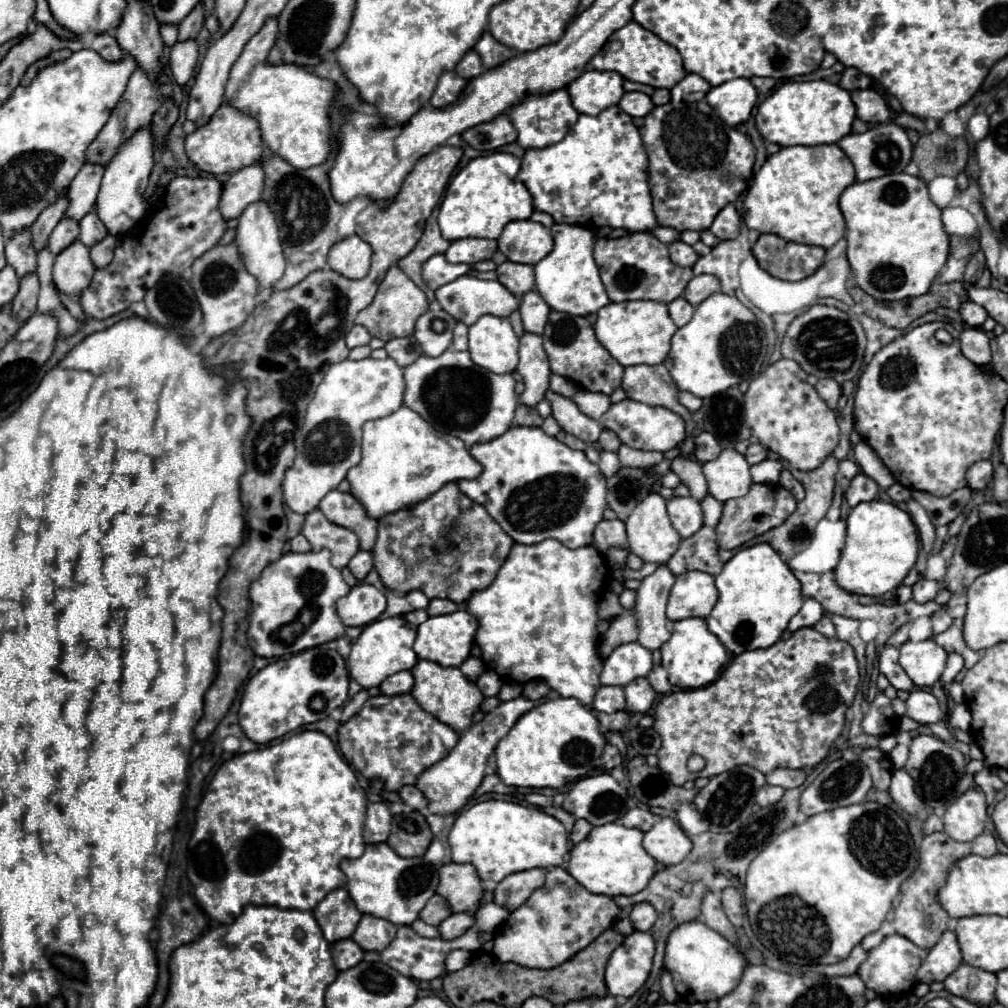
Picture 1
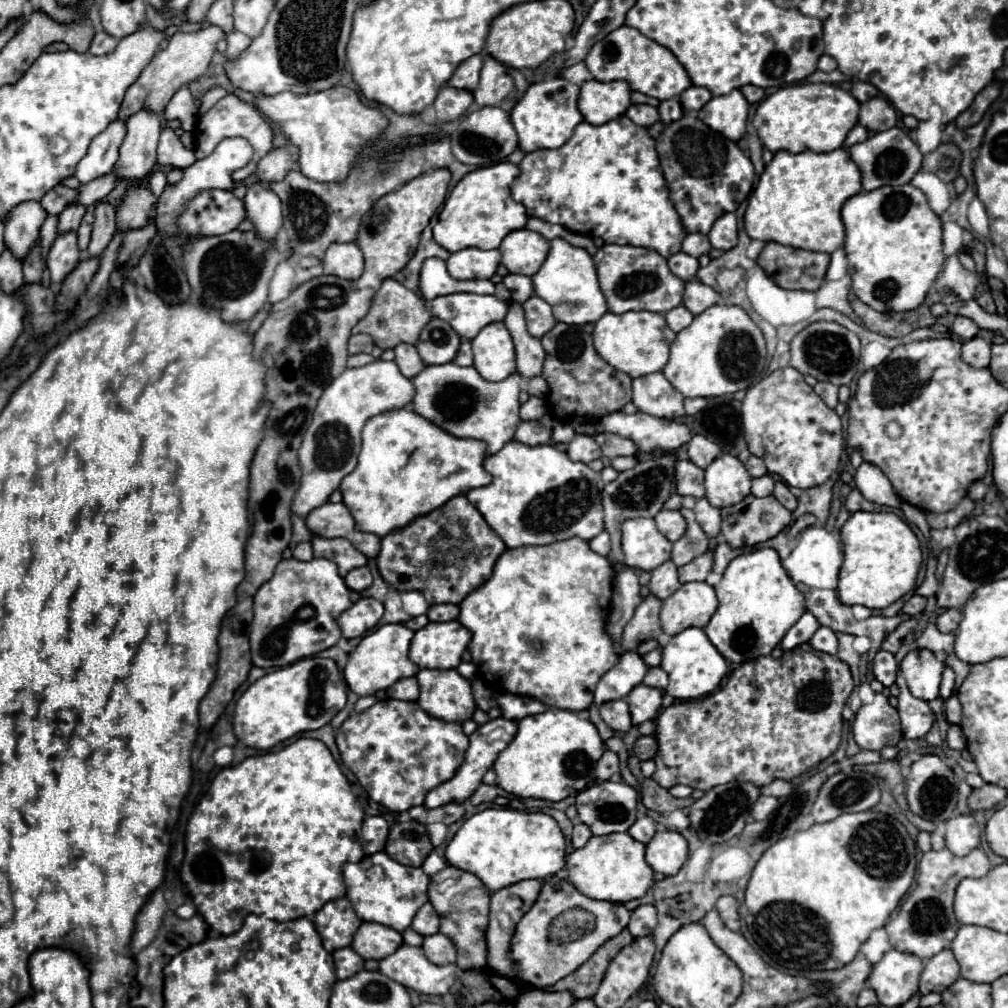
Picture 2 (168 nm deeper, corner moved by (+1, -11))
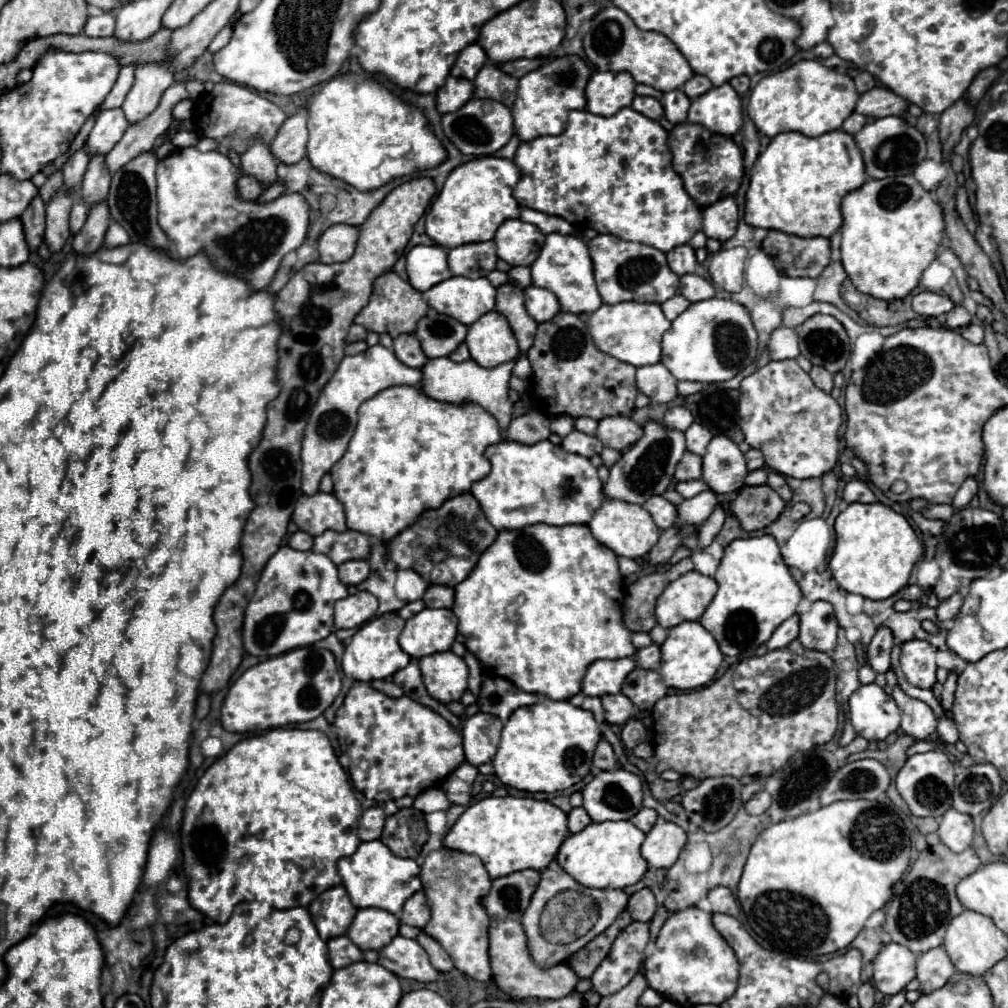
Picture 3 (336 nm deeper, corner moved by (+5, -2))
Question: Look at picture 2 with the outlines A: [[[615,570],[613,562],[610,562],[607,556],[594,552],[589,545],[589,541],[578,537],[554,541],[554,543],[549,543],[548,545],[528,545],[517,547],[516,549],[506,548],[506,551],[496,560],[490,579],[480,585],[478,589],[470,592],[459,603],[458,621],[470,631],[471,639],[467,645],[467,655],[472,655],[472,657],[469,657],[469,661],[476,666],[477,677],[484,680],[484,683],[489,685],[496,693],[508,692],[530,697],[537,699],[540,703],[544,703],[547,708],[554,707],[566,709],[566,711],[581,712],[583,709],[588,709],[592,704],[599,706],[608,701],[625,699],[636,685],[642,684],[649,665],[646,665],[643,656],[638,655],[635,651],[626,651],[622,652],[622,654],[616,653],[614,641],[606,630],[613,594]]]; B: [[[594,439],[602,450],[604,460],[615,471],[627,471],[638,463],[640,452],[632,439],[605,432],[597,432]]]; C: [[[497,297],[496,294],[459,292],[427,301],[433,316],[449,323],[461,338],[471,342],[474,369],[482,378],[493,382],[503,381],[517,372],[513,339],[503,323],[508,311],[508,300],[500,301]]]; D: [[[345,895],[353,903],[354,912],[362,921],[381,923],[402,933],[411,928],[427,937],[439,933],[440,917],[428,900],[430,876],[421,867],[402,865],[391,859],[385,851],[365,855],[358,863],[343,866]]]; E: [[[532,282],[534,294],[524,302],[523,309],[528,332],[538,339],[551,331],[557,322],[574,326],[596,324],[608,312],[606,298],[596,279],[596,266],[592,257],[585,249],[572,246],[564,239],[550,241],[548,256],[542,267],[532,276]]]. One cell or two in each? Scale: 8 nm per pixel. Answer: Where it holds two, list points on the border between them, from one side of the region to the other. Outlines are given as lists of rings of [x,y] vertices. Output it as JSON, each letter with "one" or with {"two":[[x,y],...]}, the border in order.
{"A":{"two":[[619,654],[615,663],[595,684],[592,694],[593,703]]},"B":{"two":[[637,457],[618,455],[608,461]]},"C":{"two":[[502,322],[489,322],[470,341]]},"D":{"two":[[428,902],[415,913],[409,924],[410,927]]},"E":{"two":[[534,294],[543,298],[552,307],[553,317],[557,321]]}}

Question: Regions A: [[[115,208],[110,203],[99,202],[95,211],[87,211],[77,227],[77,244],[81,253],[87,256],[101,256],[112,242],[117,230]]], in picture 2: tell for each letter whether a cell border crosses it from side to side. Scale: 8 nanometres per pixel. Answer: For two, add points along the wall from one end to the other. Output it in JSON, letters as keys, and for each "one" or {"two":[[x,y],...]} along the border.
{"A":{"two":[[93,213],[90,239],[84,251],[85,254]]}}

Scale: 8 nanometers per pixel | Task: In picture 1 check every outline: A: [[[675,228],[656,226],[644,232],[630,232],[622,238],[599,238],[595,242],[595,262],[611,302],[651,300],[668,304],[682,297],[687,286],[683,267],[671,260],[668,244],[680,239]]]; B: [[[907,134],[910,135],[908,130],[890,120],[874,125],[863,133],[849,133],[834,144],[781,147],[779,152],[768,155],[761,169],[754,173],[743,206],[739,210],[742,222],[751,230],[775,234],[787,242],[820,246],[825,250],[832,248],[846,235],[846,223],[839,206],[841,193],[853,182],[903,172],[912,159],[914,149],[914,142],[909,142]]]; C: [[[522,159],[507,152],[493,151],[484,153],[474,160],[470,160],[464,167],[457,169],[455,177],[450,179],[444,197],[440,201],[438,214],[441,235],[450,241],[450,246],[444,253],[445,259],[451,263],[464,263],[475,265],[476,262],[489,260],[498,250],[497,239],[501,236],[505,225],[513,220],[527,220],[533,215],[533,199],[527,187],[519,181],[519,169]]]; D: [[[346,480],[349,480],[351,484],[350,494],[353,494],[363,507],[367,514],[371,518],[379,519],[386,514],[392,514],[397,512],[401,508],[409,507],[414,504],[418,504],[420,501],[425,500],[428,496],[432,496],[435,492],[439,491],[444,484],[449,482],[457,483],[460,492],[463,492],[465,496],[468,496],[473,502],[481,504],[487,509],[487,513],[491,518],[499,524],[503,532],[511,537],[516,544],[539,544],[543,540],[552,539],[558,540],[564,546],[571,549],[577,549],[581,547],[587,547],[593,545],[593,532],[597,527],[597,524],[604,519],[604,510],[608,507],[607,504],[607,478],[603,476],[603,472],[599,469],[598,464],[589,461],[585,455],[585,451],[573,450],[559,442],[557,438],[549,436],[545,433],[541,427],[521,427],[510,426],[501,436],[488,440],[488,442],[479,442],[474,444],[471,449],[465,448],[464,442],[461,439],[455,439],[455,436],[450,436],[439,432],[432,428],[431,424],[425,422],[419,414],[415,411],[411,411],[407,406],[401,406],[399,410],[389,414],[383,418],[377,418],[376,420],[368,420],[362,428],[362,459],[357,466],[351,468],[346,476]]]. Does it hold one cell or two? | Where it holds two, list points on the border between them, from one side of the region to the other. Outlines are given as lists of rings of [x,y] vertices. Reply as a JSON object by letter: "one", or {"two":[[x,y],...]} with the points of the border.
{"A":{"two":[[648,230],[657,238],[667,245]]},"B":{"two":[[836,143],[852,164],[856,180]]},"C":{"two":[[496,239],[470,236],[454,239],[450,242]]},"D":{"two":[[468,449],[467,451],[480,465],[481,470],[471,479],[463,478],[456,482]]}}

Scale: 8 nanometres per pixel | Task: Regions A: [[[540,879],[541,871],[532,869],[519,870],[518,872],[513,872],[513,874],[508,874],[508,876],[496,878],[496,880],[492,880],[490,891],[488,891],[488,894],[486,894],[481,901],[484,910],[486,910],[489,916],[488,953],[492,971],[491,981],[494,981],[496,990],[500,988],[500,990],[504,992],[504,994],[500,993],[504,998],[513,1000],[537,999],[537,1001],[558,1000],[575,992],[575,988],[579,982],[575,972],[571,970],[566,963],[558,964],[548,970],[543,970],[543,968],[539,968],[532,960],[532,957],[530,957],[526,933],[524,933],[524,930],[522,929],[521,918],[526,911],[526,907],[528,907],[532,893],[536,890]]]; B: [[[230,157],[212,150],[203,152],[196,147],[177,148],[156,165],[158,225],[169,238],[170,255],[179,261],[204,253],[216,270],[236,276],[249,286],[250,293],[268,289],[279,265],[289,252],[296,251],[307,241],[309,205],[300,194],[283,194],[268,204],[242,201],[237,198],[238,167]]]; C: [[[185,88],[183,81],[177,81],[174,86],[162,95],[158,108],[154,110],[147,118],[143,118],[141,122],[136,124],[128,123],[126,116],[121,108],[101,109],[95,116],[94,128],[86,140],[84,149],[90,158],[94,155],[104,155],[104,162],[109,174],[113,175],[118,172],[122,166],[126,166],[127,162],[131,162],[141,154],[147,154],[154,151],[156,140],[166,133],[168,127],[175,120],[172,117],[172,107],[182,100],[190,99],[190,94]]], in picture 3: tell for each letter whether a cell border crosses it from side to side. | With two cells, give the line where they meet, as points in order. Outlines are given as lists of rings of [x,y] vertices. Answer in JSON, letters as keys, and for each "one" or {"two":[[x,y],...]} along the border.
{"A":"one","B":"one","C":{"two":[[131,124],[119,140],[104,155]]}}

